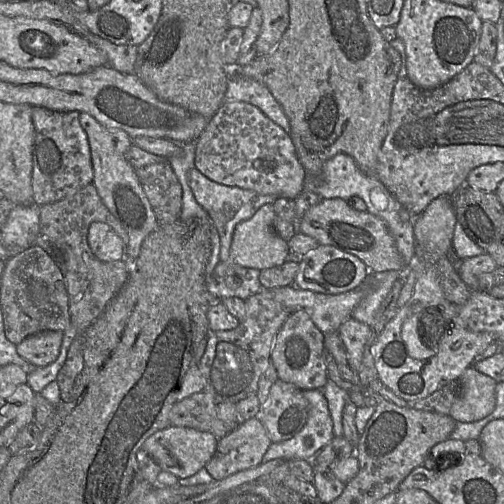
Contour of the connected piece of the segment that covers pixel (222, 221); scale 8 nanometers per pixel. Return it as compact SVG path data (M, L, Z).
M196 167L188 175L189 186L196 201L206 210L220 238L220 261L227 264L227 269L233 265L241 269L230 258L230 248L235 227L240 222L250 219L263 205L272 204L278 197L261 195L253 190L236 186L227 186L214 182L204 176Z

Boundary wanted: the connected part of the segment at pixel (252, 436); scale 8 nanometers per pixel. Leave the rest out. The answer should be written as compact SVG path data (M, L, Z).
M260 417L250 418L240 422L237 427L218 440L216 451L205 467L214 480L222 480L262 463L263 456L271 443Z

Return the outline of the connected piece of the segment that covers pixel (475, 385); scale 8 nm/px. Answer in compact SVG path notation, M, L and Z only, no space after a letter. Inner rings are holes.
M473 366L467 368L458 380L458 396L449 415L456 422L475 422L490 415L496 404L496 381L478 372Z

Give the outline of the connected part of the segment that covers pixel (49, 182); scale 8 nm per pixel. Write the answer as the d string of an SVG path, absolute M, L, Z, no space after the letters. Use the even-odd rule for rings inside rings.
M38 106L32 107L32 191L33 205L37 207L70 197L93 183L90 146L79 115L80 112L58 112Z

